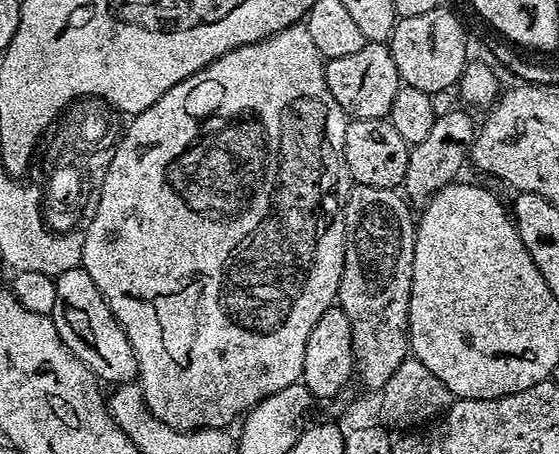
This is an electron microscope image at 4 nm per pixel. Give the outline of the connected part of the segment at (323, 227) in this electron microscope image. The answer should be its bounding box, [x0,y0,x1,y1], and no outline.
[81,23,352,429]

